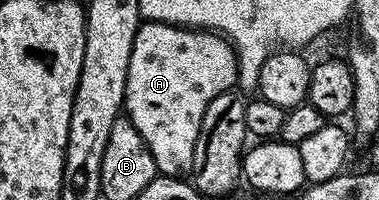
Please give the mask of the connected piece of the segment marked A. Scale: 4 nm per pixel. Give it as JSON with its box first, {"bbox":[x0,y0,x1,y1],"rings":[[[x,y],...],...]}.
{"bbox":[124,20,238,178],"rings":[[[155,20],[139,23],[136,38],[132,42],[132,58],[128,62],[124,112],[132,126],[136,126],[140,132],[140,138],[144,138],[161,175],[182,178],[190,173],[200,122],[204,118],[204,110],[208,110],[208,102],[212,102],[216,94],[231,91],[237,82],[238,59],[234,48],[218,33],[200,28],[182,28],[179,24]]]}

